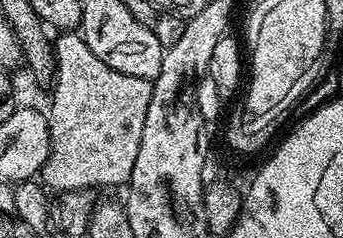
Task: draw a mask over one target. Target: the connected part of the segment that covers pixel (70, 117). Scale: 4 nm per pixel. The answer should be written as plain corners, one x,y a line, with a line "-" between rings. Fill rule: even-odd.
62,31
57,37
53,42
56,63
52,82
54,94
50,97
50,109
48,108
50,154
42,168
40,181
47,190
55,194
67,193
73,189
94,191
97,190
97,185
125,186
136,163
136,151
140,151
140,135
144,135
144,115
148,115
152,84
108,67
107,63
89,50
81,32

